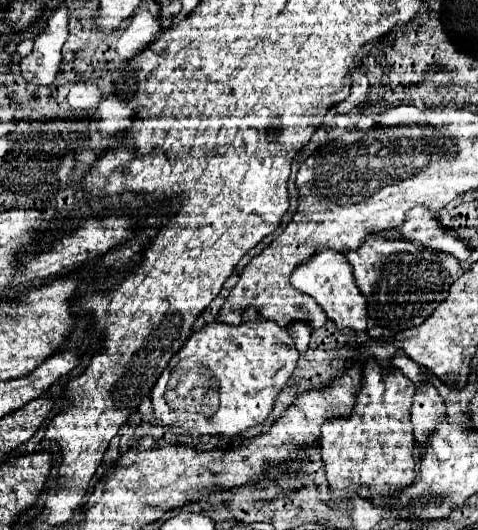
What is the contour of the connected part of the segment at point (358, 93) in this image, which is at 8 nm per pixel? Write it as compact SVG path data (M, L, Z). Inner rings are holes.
M357 68L352 75L349 97L337 105L337 113L347 114L359 106L366 99L369 82L362 68ZM347 102L347 103L344 103Z

